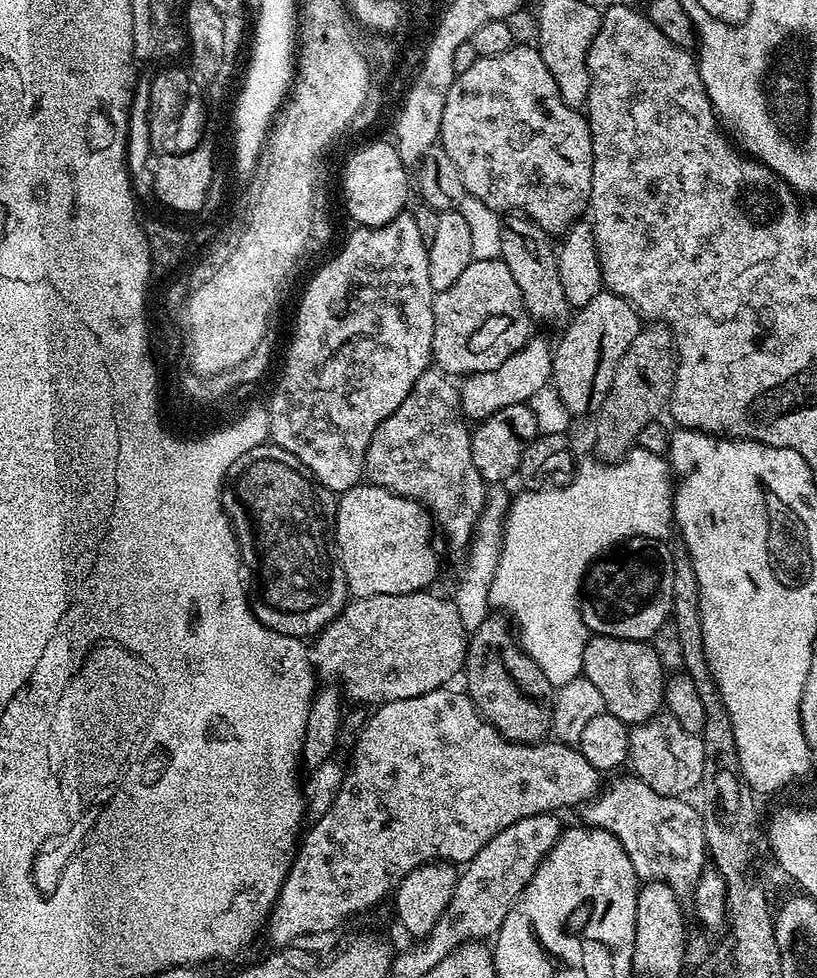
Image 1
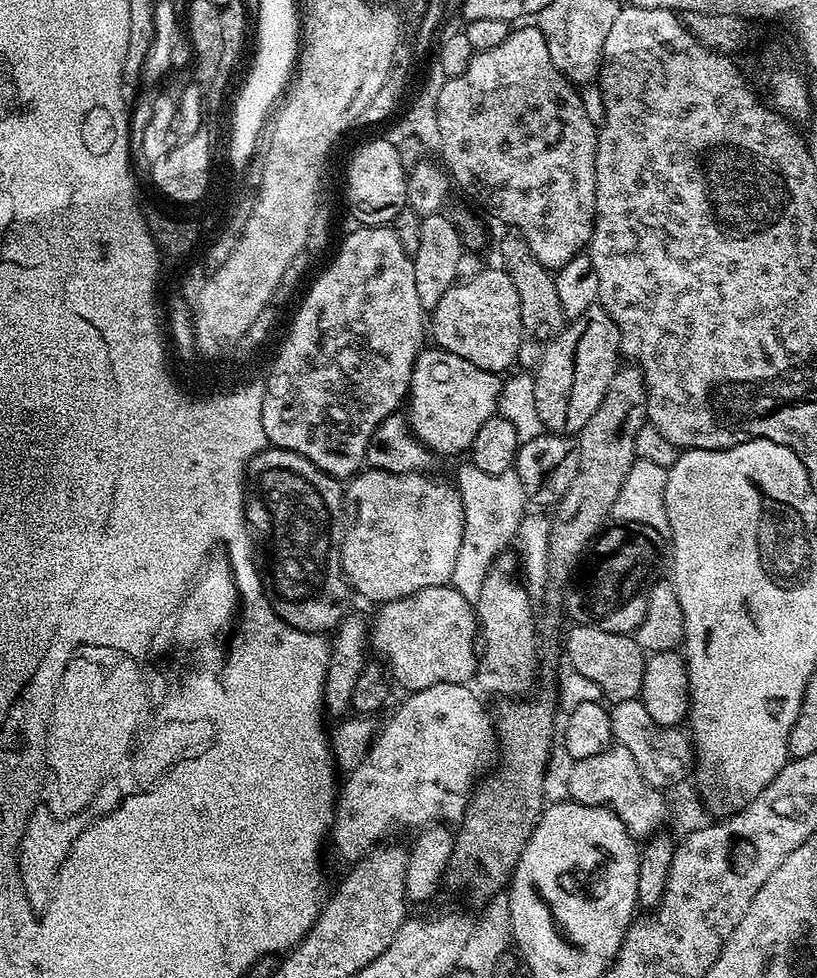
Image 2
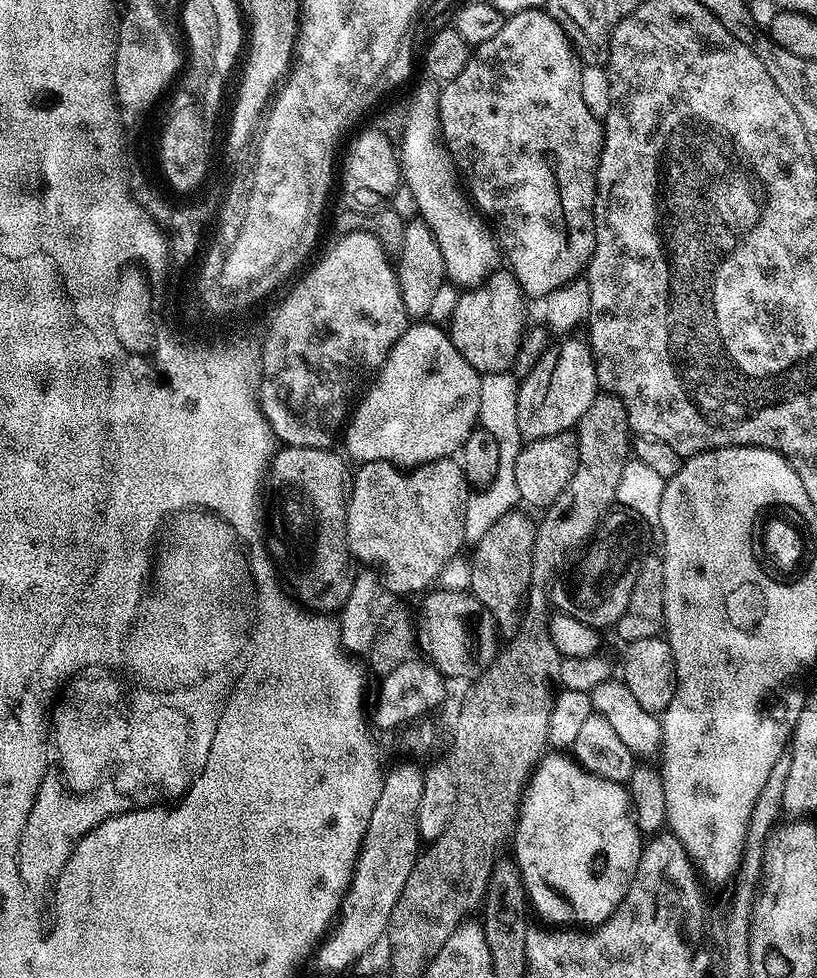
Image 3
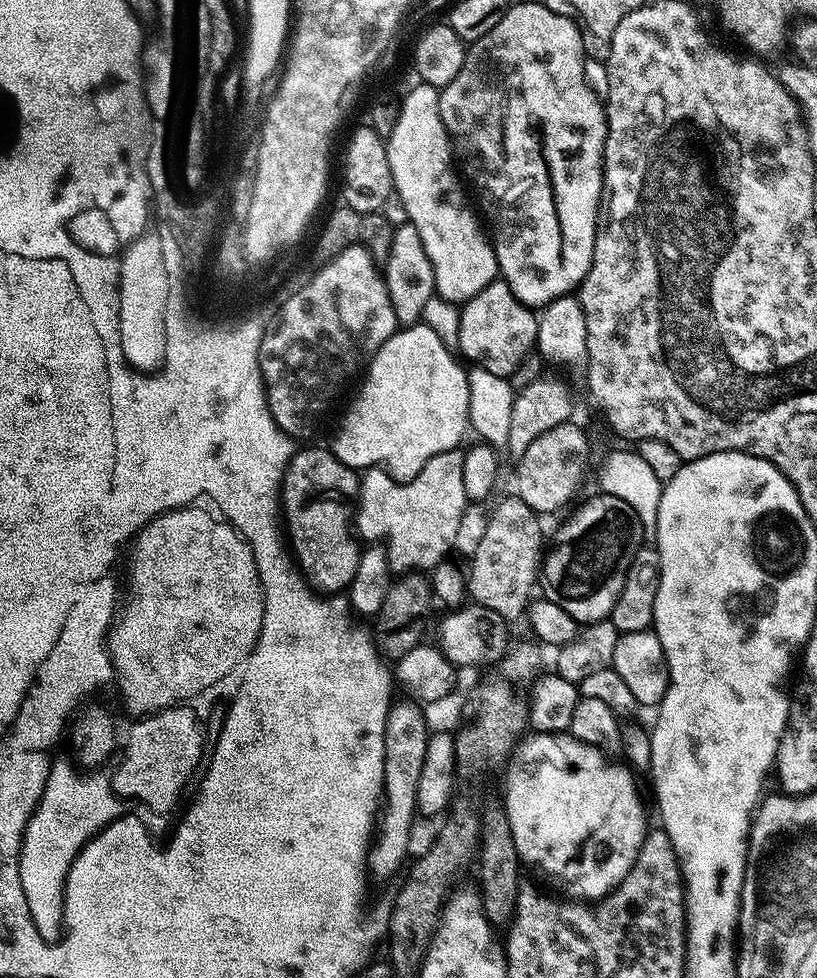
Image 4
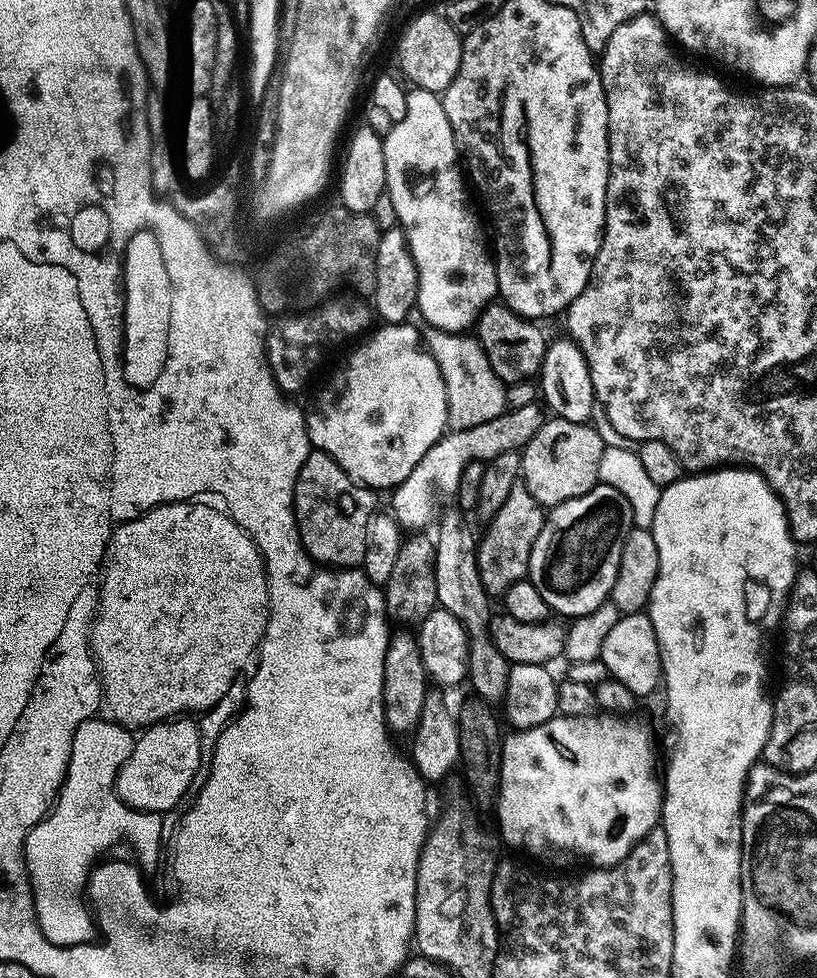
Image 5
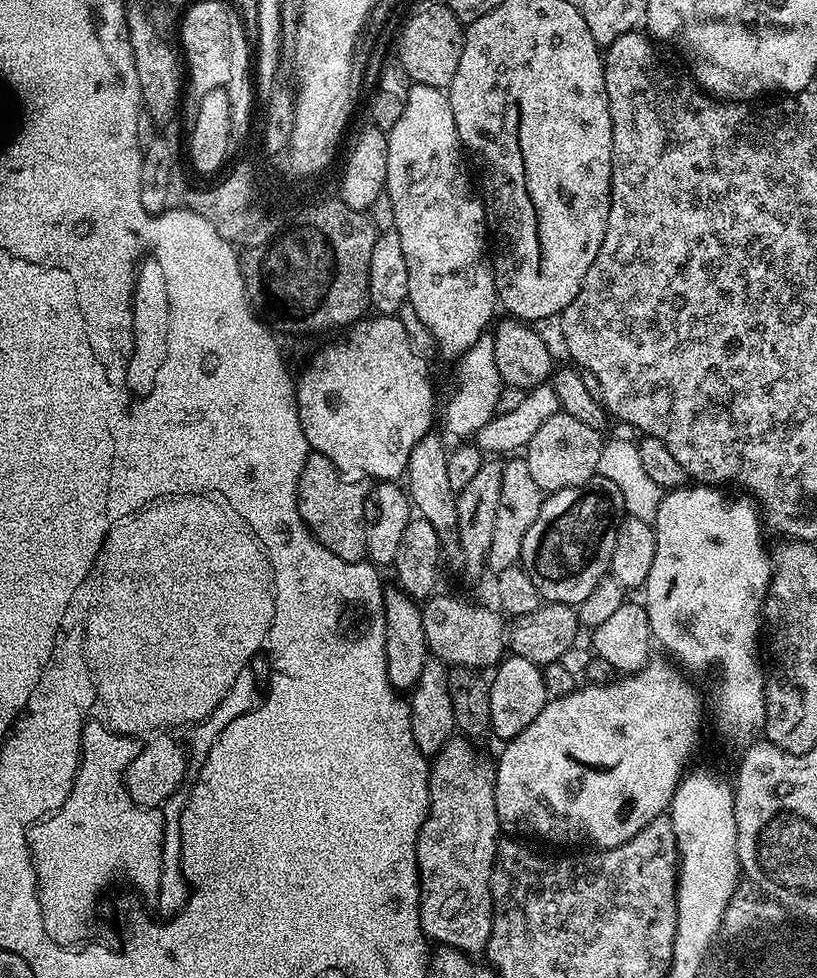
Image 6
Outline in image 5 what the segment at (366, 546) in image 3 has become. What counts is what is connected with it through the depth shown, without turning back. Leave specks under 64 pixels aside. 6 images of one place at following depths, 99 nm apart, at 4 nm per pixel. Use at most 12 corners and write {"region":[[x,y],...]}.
{"region":[[509,407],[454,428],[391,493],[401,529],[435,521],[462,470],[523,449],[546,419]]}

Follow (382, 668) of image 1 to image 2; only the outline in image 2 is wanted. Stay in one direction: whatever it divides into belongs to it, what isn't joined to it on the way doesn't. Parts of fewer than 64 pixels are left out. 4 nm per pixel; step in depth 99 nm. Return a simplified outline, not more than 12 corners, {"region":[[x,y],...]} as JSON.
{"region":[[443,584],[375,609],[370,648],[408,692],[476,674],[473,601]]}

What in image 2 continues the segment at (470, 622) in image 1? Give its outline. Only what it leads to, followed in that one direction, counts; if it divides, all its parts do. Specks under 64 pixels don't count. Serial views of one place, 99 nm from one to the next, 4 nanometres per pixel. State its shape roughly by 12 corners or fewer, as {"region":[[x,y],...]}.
{"region":[[469,467],[451,587],[475,601],[520,534],[529,500],[515,470]]}

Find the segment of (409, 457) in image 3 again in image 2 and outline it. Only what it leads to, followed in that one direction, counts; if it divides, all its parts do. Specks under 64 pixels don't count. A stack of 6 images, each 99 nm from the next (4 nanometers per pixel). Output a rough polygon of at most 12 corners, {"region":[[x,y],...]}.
{"region":[[428,346],[406,419],[433,454],[467,453],[502,380]]}

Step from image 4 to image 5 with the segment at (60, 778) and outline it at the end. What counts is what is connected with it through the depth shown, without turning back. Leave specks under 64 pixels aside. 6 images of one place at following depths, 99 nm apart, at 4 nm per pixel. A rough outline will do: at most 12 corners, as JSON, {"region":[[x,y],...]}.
{"region":[[119,724],[76,734],[59,808],[24,847],[32,906],[61,949],[93,939],[88,860],[132,836],[156,860],[156,815],[112,796]]}

